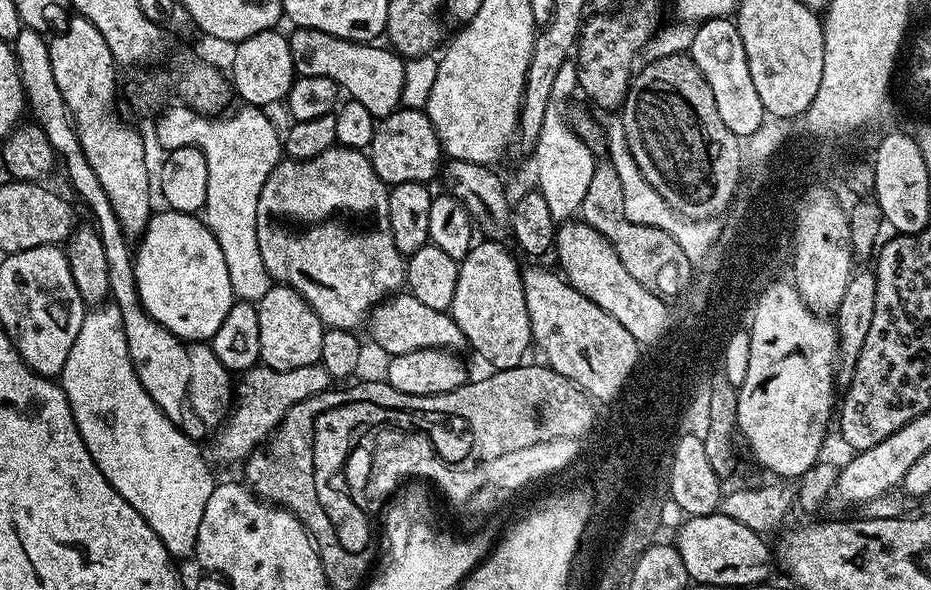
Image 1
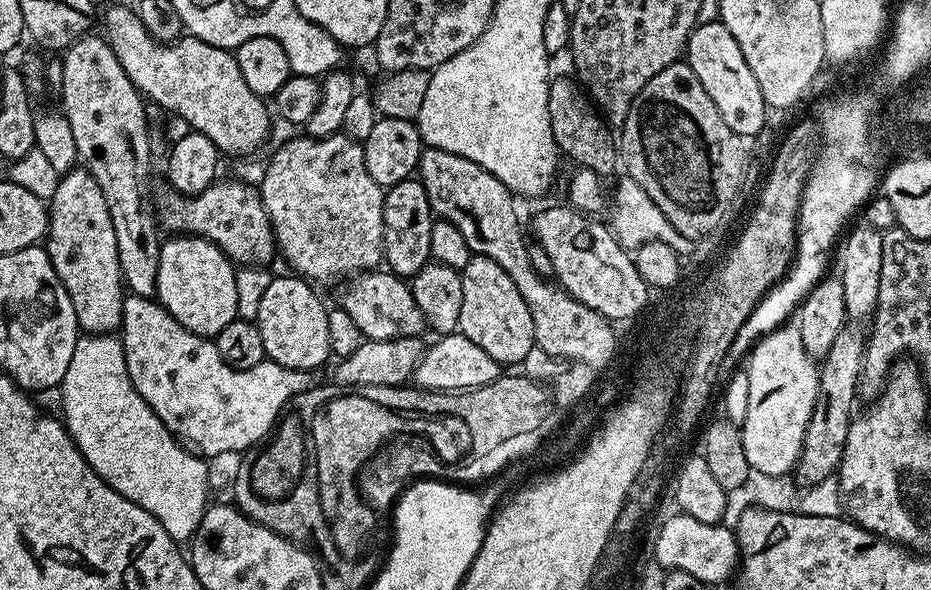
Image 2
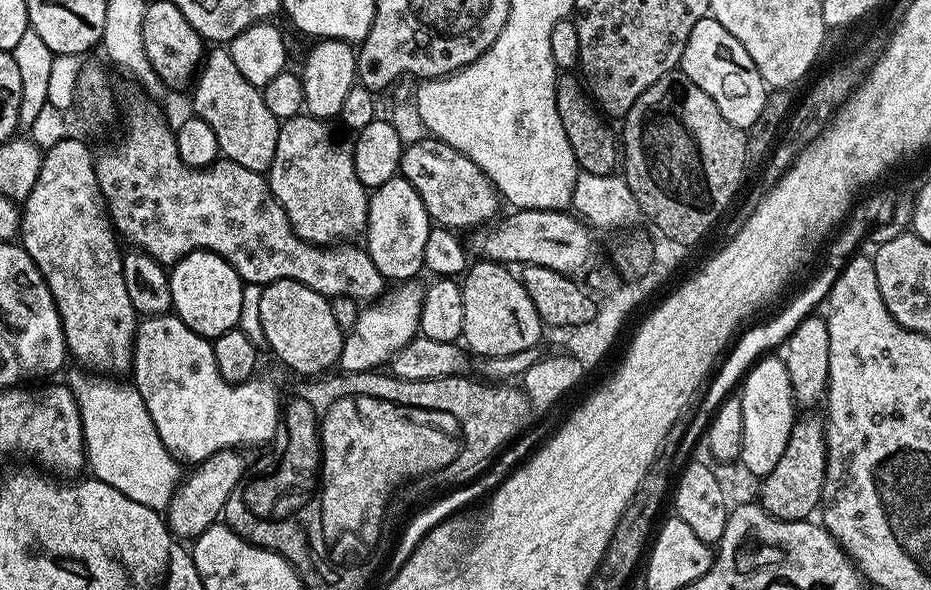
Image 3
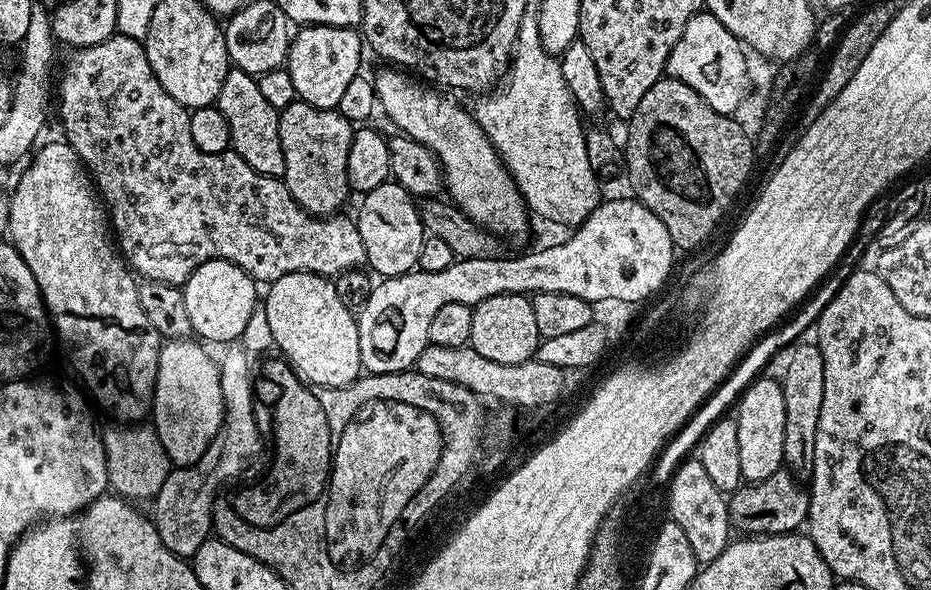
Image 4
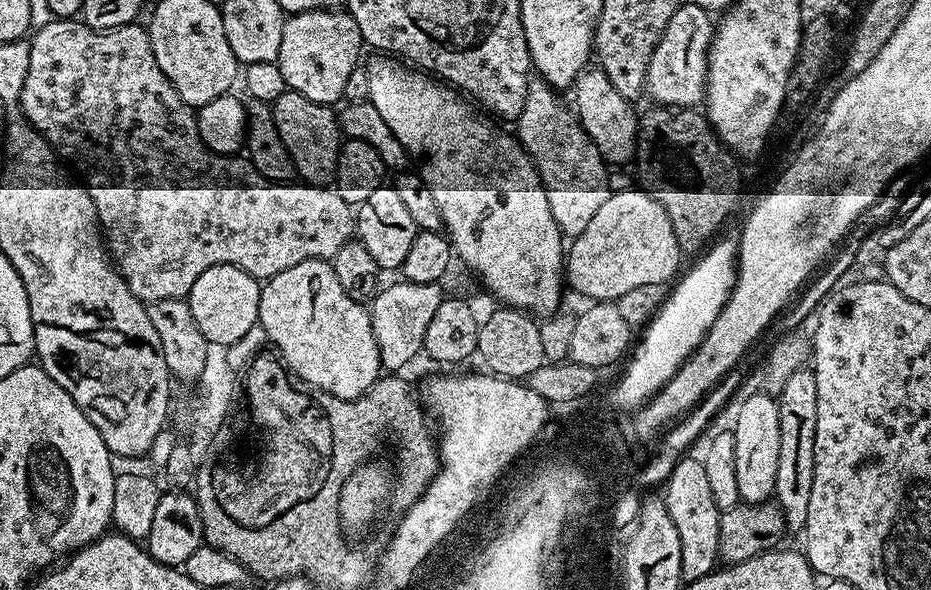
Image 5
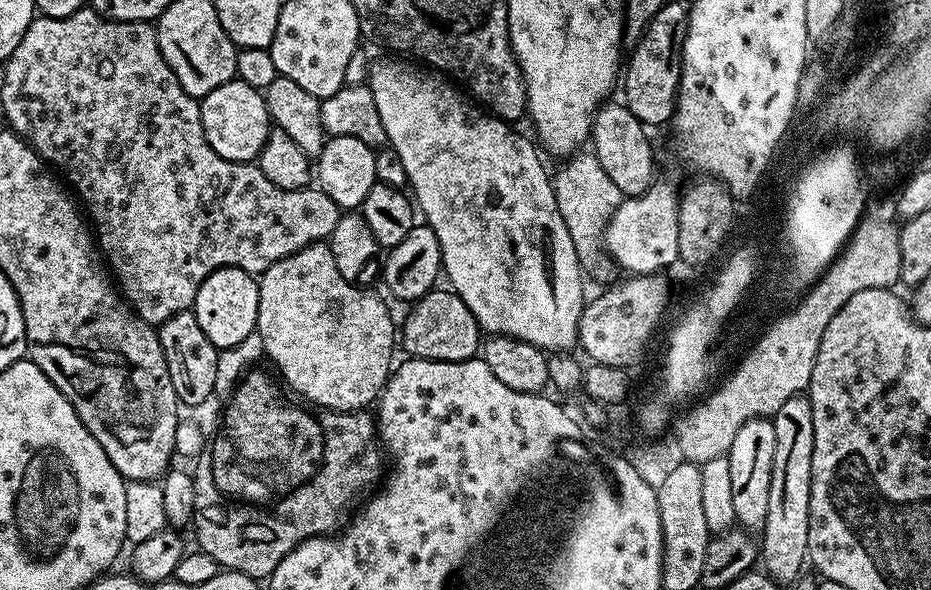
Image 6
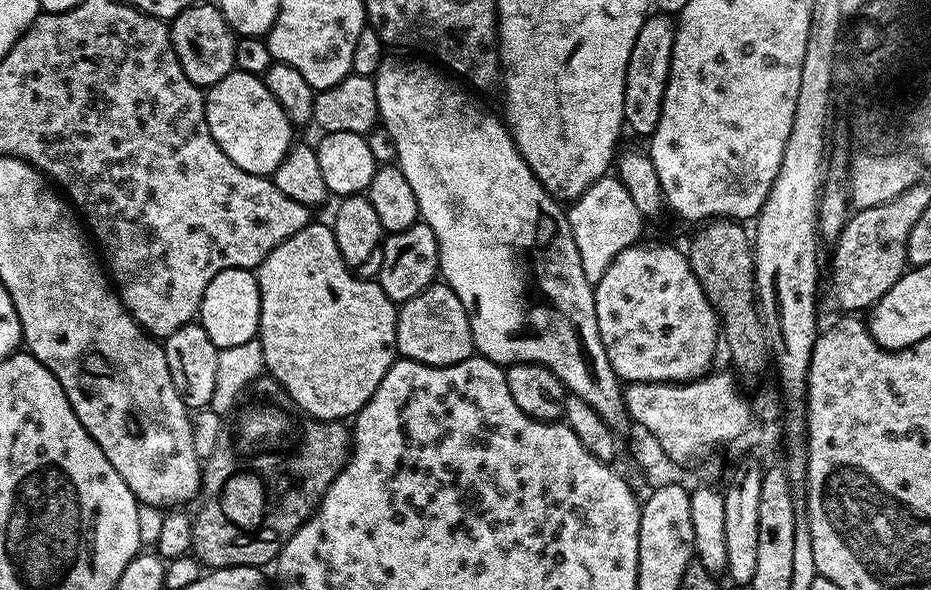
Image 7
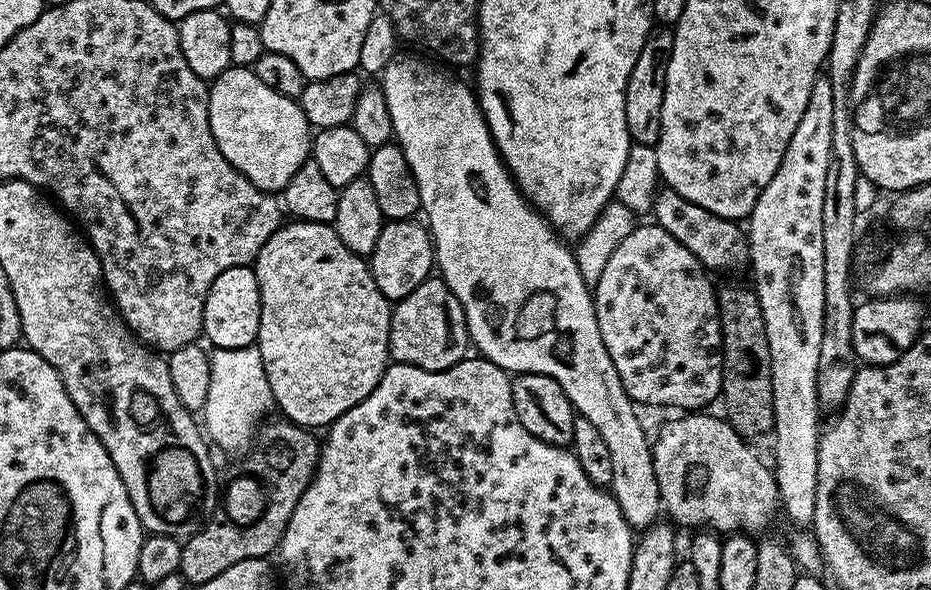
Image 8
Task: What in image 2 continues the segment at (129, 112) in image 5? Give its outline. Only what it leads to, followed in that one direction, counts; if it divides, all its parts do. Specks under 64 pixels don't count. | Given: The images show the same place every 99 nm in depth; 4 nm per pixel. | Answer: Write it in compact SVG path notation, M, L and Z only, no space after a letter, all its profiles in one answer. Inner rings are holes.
M232 178L229 184L217 182L196 196L186 196L169 191L164 205L158 208L158 224L169 228L172 234L201 236L220 247L229 260L240 266L271 265L272 255L277 255L276 235L259 191L251 183ZM369 270L351 277L347 284L342 306L346 314L354 318L365 340L394 340L420 336L425 331L424 315L422 310L418 310L418 302L414 302L414 294L407 279L391 270Z

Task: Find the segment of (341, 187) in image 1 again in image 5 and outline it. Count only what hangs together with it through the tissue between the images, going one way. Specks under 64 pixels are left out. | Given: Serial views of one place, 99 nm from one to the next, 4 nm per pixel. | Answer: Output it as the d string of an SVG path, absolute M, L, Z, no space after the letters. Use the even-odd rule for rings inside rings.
M291 90L284 91L271 106L278 138L282 138L294 162L296 176L301 181L317 186L331 181L336 170L336 159L340 157L342 143L337 113L329 105L310 102L310 98Z

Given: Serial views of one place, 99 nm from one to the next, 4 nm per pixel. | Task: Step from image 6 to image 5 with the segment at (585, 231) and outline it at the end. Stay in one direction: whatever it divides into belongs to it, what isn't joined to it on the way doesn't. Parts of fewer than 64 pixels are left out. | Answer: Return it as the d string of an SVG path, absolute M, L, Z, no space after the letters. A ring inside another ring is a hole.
M533 79L528 86L526 106L518 118L518 139L536 165L536 172L550 202L550 214L565 237L575 238L586 230L590 218L610 195L606 162L584 132L579 119L560 101L561 93L545 80Z

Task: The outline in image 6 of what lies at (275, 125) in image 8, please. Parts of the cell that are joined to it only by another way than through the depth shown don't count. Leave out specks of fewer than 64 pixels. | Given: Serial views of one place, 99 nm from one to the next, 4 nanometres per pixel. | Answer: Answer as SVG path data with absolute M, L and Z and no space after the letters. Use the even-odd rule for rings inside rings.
M234 78L218 86L218 90L210 90L210 94L203 96L200 113L202 130L210 146L222 158L234 162L252 162L259 157L270 131L268 107L261 89L246 86L246 82Z

